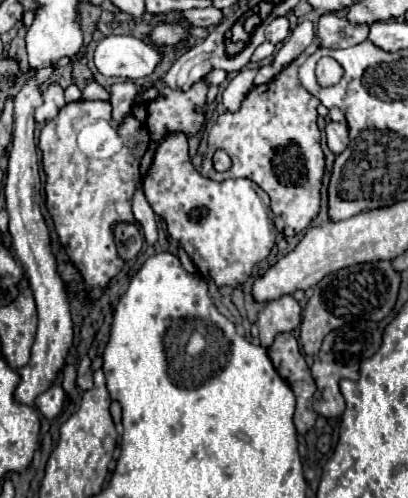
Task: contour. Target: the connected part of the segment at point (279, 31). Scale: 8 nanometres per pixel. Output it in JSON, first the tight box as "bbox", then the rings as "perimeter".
{"bbox":[266,16,290,44],"perimeter":[[[284,16],[272,20],[272,22],[268,24],[268,28],[266,28],[266,40],[272,42],[272,44],[282,42],[288,34],[290,34],[290,28],[288,28],[288,20],[286,20]]]}

